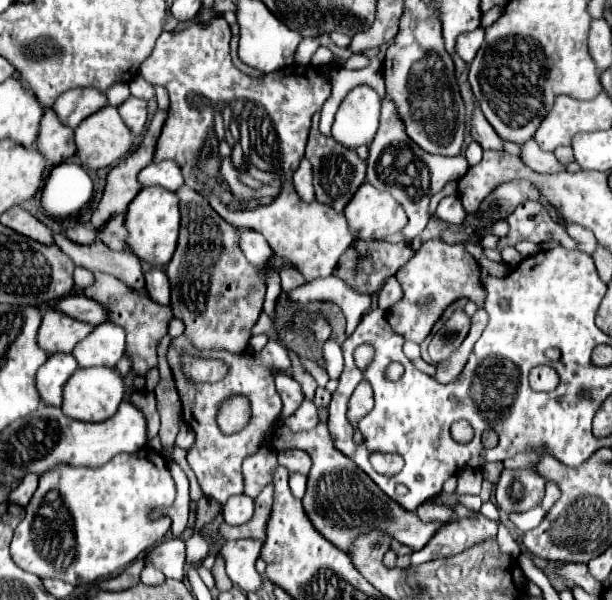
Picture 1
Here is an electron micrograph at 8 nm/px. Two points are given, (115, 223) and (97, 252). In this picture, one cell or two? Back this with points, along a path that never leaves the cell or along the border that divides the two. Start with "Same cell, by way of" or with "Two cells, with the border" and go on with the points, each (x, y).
Two cells, with the border (96, 240), (101, 241), (102, 243), (104, 243), (104, 245), (107, 245), (110, 249), (113, 249), (114, 251), (128, 251)

